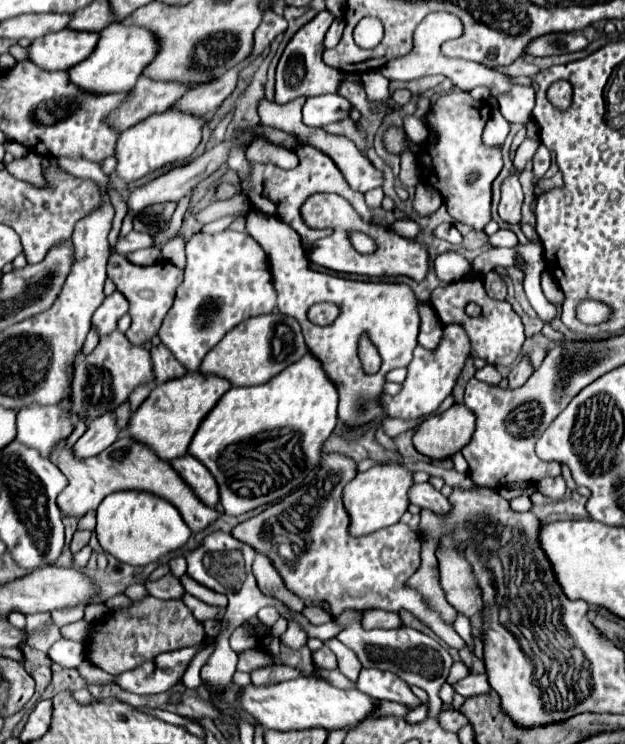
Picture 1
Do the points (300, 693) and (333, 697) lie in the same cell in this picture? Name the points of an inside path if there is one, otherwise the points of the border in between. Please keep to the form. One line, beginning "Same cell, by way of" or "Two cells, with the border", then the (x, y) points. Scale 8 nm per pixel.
Same cell, by way of (317, 697)

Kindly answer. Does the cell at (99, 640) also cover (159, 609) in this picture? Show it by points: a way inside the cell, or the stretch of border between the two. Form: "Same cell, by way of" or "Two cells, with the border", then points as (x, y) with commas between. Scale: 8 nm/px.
Same cell, by way of (126, 616)

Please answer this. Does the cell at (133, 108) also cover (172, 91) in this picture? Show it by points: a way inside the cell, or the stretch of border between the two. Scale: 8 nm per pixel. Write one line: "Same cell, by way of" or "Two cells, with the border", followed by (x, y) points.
Same cell, by way of (142, 94)

